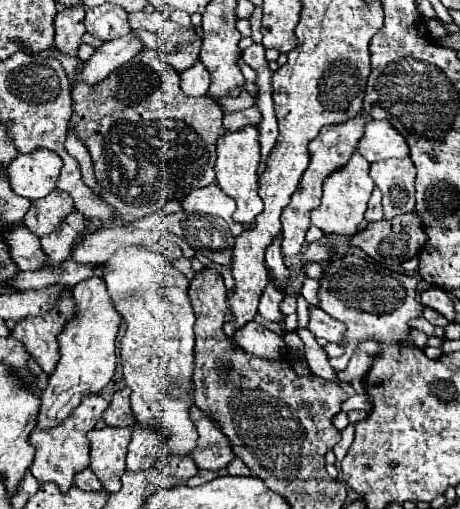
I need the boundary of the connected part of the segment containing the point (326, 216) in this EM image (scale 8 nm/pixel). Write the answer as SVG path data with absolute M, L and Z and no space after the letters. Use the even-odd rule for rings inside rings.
M354 151L350 161L344 167L332 171L324 179L322 203L320 203L320 207L312 209L312 213L310 213L312 225L320 227L326 235L334 233L334 235L352 237L352 235L358 233L358 227L360 227L360 223L364 219L364 211L366 211L368 199L370 199L370 195L374 191L374 181L368 175L368 167L370 167L370 163L364 161L362 155L358 155L358 151Z

